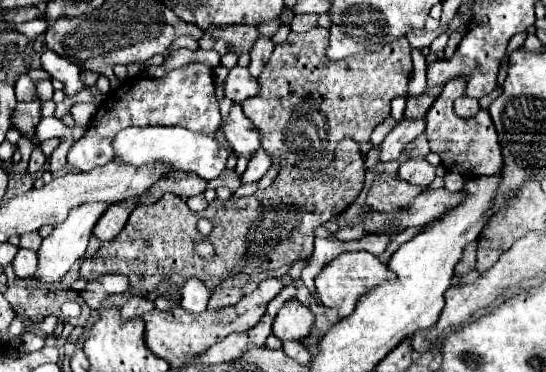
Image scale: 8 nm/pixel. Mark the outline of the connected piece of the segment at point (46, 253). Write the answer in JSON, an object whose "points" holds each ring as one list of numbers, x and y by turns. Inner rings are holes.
{"points":[[85,203,81,207,75,207,69,217,57,225,49,237,43,239,41,243,41,249,39,249,39,263,37,263,37,273,35,273,35,281,39,283,39,287,43,289,51,289,69,269,71,265,81,259,85,255,85,249,87,249,87,241,89,241,89,235,97,223,97,219,103,215,103,211,109,207,109,203]]}

